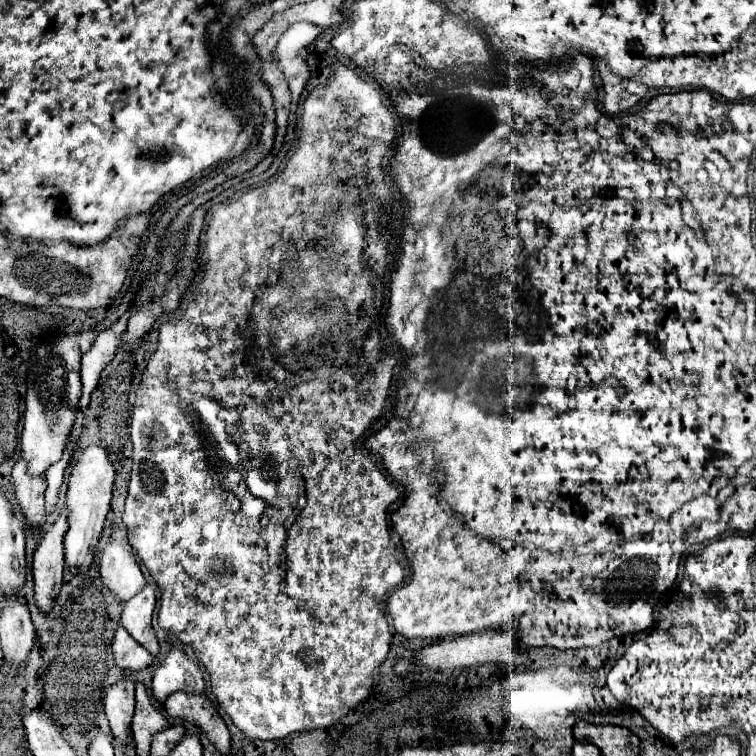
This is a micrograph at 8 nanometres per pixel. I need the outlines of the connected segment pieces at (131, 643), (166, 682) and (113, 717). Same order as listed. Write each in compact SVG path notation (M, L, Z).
M118 625L116 629L112 641L112 653L116 665L124 671L138 671L152 663L152 655L148 653L148 649L136 643L136 639L132 639L132 635L128 635L128 631L122 625Z
M170 647L152 679L152 693L160 703L164 703L172 691L204 691L204 677L198 663L194 663L194 659L178 647Z
M124 675L120 681L112 683L104 697L104 713L110 721L112 735L120 743L130 741L130 721L134 715L134 681Z

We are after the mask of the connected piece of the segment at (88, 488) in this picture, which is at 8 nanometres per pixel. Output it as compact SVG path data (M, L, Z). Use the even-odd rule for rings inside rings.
M88 445L76 455L76 459L72 459L72 473L66 495L66 503L70 509L70 527L64 537L66 567L70 567L72 571L88 569L94 561L94 547L102 535L104 519L110 509L114 477L116 477L114 465L110 463L108 451L102 445Z

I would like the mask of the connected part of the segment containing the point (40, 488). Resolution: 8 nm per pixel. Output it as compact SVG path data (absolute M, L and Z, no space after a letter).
M20 459L12 469L12 483L18 507L26 515L26 521L32 527L38 527L44 519L44 491L46 477L44 475L28 475L28 465Z

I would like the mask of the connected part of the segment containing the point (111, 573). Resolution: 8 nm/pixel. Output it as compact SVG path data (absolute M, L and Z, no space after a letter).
M112 539L100 551L98 561L100 561L102 581L114 593L116 601L124 603L146 585L146 579L124 541Z

